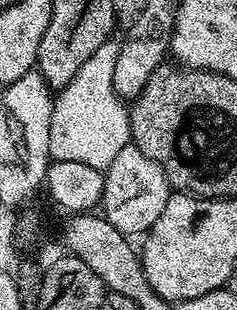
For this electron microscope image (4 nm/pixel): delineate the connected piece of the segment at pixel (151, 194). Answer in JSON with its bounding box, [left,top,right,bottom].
[102,145,170,236]

